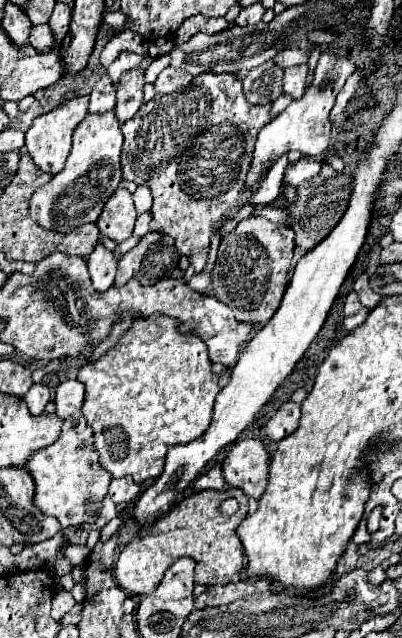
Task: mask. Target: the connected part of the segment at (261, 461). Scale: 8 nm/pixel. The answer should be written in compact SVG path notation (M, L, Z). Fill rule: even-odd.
M261 439L237 441L223 461L223 475L227 485L259 499L267 485L267 461L269 455Z

